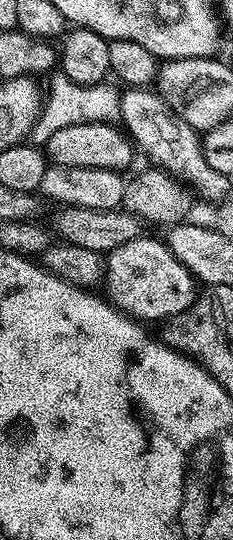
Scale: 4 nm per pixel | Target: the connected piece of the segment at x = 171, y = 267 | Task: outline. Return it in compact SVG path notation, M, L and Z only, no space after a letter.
M138 237L135 241L127 241L127 245L119 245L119 249L108 252L105 275L105 283L107 288L109 287L107 298L118 311L124 311L126 315L138 321L146 321L145 319L167 321L183 313L193 304L193 300L199 294L199 284L187 269L187 265L183 265L183 261L179 261L179 257L171 253L168 242L161 240L160 243L157 239L145 238Z

